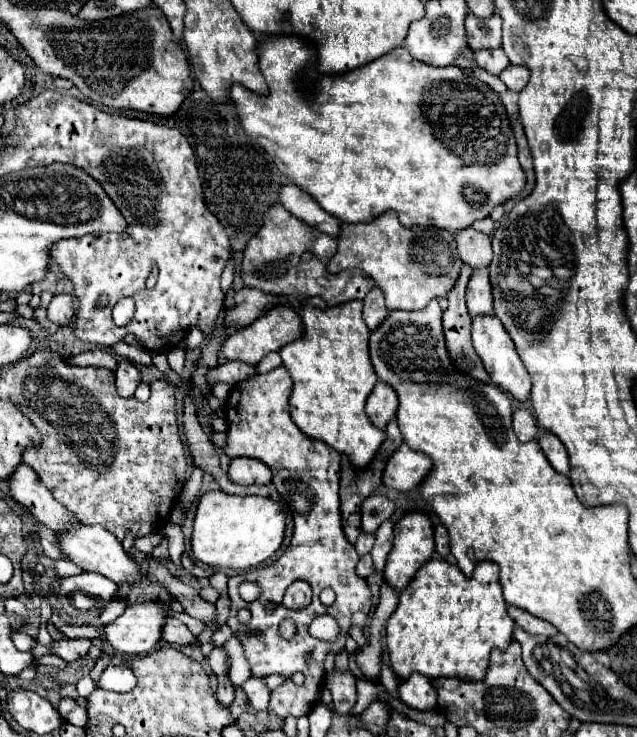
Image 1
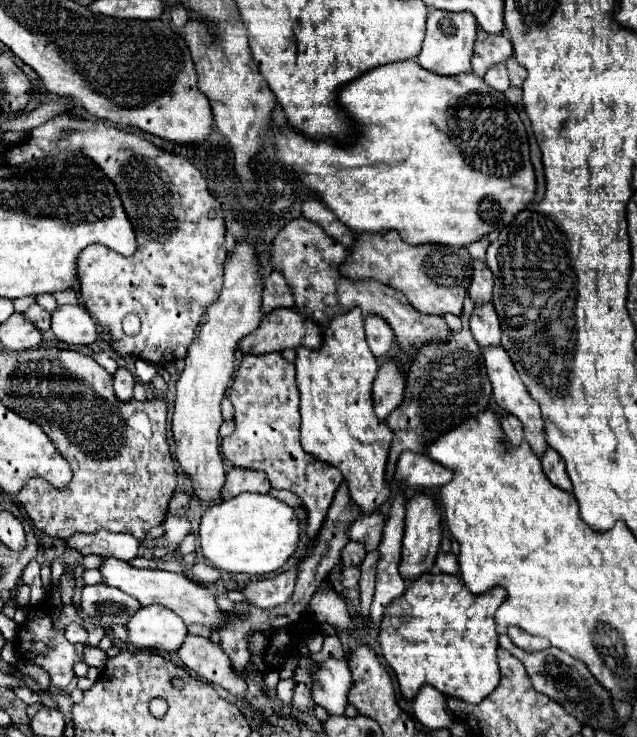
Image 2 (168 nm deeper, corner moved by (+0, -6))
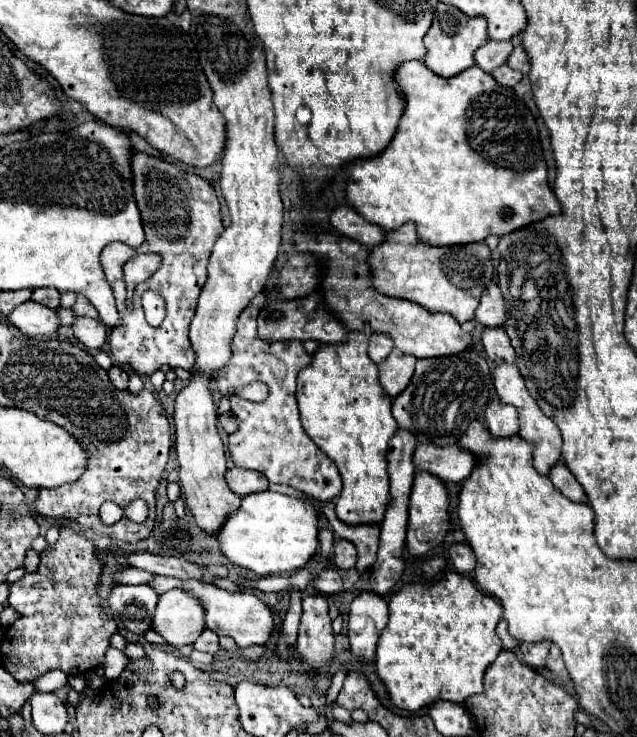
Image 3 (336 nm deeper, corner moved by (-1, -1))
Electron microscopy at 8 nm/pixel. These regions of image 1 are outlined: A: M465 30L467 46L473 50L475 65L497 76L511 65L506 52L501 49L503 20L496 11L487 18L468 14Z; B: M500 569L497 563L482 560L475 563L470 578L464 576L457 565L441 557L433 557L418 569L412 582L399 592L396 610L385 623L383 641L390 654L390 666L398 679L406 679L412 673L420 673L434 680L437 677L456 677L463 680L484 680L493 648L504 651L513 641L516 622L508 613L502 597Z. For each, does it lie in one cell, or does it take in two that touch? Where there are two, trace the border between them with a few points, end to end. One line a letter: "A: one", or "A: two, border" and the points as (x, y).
A: two, border (500, 48), (479, 48), (473, 51)
B: one

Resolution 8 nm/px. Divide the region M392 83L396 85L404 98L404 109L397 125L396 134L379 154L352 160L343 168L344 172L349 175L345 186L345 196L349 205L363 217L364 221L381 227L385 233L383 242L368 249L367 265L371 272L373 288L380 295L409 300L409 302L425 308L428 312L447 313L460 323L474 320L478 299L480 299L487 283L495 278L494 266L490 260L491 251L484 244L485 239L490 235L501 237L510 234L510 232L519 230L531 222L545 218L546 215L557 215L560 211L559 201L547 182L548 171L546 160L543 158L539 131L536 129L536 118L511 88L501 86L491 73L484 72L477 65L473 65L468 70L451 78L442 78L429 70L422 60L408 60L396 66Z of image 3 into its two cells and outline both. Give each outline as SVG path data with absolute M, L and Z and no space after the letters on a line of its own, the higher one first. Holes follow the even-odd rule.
M408 60L396 66L392 83L396 85L404 98L404 109L397 125L396 134L379 154L352 160L352 162L345 164L343 168L344 172L349 175L349 180L347 180L345 186L346 200L357 214L363 217L364 221L381 227L384 233L395 230L403 224L414 223L417 237L422 242L432 244L432 246L452 246L484 242L490 235L501 237L514 232L514 230L519 230L519 228L525 227L531 222L545 218L546 215L558 214L560 204L547 182L548 171L545 164L546 160L543 158L539 131L536 129L536 118L511 88L501 86L495 81L491 73L484 72L477 65L473 65L468 70L464 70L464 72L451 78L442 78L442 76L437 76L432 70L429 70L422 60Z
M414 223L385 233L383 242L368 249L367 265L373 288L380 295L401 298L432 313L447 313L457 322L474 320L483 289L495 278L491 251L484 242L432 246L419 240Z

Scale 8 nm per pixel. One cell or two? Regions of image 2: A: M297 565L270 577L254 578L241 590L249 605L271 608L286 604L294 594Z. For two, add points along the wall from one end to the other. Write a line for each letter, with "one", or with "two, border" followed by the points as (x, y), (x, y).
A: one

